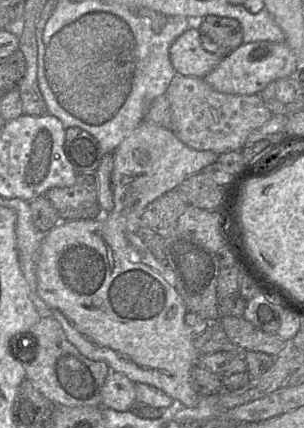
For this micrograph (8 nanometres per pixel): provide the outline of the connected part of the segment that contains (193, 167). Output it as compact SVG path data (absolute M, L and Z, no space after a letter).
M142 121L114 151L113 167L113 209L103 214L103 219L85 219L61 221L53 229L44 234L39 250L37 262L37 292L40 298L52 311L52 316L60 323L68 341L86 358L94 361L105 362L110 370L125 375L133 383L141 383L160 389L170 396L175 404L191 407L196 405L199 395L194 387L193 370L199 365L200 355L193 345L194 337L185 324L185 315L188 312L182 298L158 272L142 263L132 246L127 241L127 233L139 223L139 218L145 208L154 200L165 193L176 189L188 177L197 174L205 167L217 162L218 154L211 151L197 151L183 144L171 130Z

